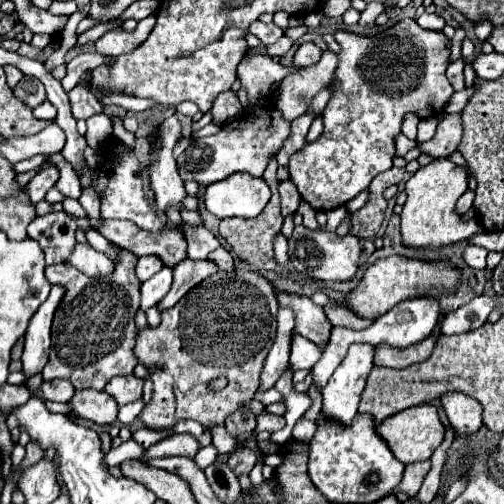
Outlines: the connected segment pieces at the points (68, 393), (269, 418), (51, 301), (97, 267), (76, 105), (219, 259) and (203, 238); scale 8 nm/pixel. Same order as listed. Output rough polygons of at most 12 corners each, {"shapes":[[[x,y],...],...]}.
{"shapes":[[[65,379],[41,383],[43,399],[67,403],[75,389]],[[269,411],[257,415],[252,438],[261,431],[279,431],[285,419]],[[51,287],[25,333],[25,379],[41,373],[51,347],[51,321],[63,293]],[[77,243],[69,263],[89,277],[109,275],[113,261]],[[83,85],[69,91],[75,119],[103,111],[99,99]],[[217,247],[209,261],[223,271],[235,269],[231,253]],[[181,223],[189,259],[205,259],[217,237],[205,227]]]}

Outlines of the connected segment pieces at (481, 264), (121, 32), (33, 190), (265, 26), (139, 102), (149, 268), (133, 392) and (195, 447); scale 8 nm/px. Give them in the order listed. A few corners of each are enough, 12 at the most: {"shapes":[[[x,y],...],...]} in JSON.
{"shapes":[[[467,245],[463,261],[473,269],[485,269],[487,251]],[[145,17],[133,31],[117,27],[95,41],[103,55],[117,57],[139,47],[155,27]],[[55,167],[41,171],[27,183],[31,201],[39,203],[57,183]],[[255,21],[249,33],[265,45],[283,37],[275,23]],[[125,94],[105,96],[103,107],[111,104],[141,112],[158,105],[150,99]],[[155,255],[141,257],[137,263],[137,277],[147,281],[163,269]],[[113,377],[105,391],[119,403],[141,399],[143,379]],[[171,435],[149,447],[147,459],[195,457],[199,441],[189,435]]]}

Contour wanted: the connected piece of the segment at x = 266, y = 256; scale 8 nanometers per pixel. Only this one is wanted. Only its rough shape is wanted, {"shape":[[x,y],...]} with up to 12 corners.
{"shape":[[277,159],[265,169],[271,201],[253,219],[223,219],[219,235],[259,271],[277,267]]}

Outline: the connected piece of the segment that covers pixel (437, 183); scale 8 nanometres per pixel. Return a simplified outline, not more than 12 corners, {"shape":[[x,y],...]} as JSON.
{"shape":[[449,159],[405,185],[401,243],[441,249],[485,232],[455,203],[467,173]]}

